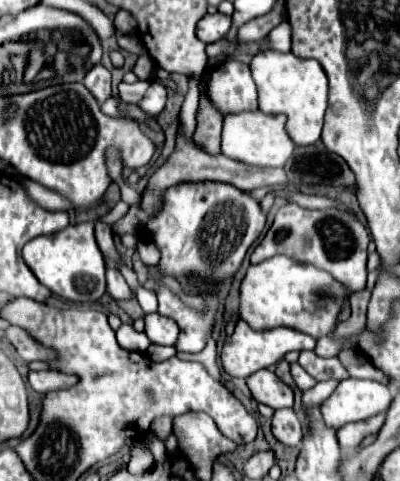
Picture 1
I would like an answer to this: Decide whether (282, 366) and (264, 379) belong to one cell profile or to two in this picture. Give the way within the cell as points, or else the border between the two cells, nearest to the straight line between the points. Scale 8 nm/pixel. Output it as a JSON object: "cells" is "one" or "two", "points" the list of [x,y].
{"cells":"two","points":[[273,368],[275,375],[278,376],[278,378],[282,380],[283,383],[286,383],[288,386],[290,386],[290,388],[293,389]]}

